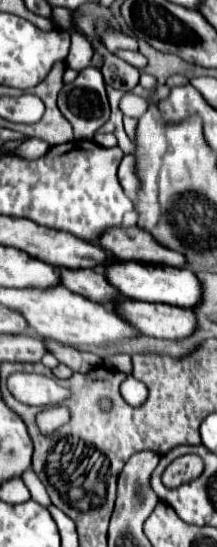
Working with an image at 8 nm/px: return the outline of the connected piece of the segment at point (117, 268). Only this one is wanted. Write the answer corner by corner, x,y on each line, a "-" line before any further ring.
111,261
107,267
103,267
105,279
117,287
117,291
129,299
139,301
155,301
155,303
167,303
177,307
193,309
195,303
199,303
201,285
193,271
189,269
177,269
177,267
161,267
155,263
143,263
143,261

